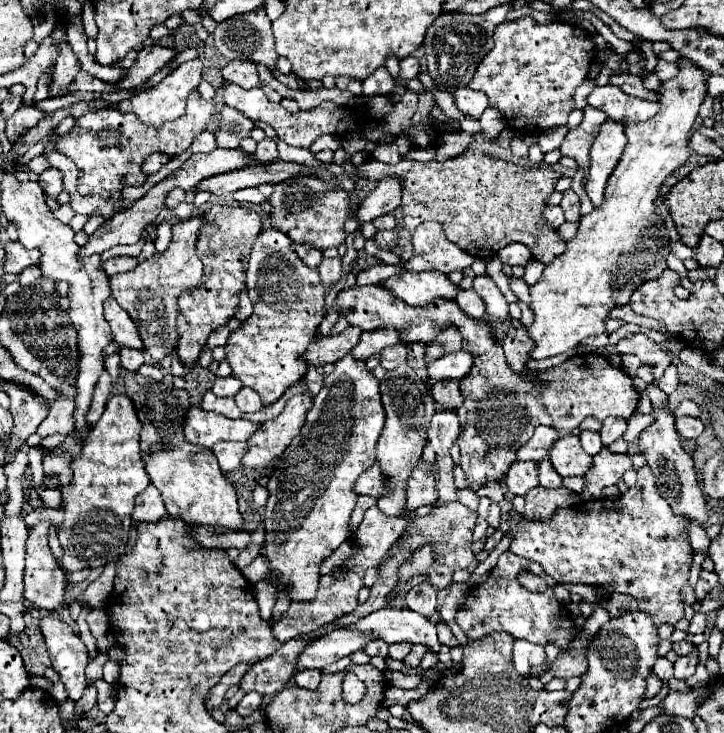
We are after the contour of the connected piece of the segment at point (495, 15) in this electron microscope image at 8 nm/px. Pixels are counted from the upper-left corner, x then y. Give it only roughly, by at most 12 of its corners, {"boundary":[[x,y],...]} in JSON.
{"boundary":[[510,5],[442,11],[424,39],[436,89],[468,85]]}

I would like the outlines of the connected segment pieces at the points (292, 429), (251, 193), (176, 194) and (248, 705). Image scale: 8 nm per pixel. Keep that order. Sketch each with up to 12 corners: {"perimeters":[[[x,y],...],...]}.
{"perimeters":[[[312,395],[292,397],[250,437],[242,467],[266,467],[298,437]],[[254,187],[232,193],[236,203],[262,203],[266,197]],[[172,189],[166,195],[164,205],[174,209],[184,201],[186,191]],[[246,693],[236,713],[248,717],[262,707],[260,693]]]}

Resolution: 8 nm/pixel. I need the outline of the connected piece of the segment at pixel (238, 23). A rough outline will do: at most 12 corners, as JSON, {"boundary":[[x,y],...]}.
{"boundary":[[258,9],[216,25],[216,49],[268,69],[276,49],[268,15]]}

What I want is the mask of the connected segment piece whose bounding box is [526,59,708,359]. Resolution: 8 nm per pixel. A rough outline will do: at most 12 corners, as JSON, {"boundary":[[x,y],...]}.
{"boundary":[[688,59],[602,205],[530,287],[532,359],[604,333],[666,269],[662,183],[692,153],[708,77]]}

